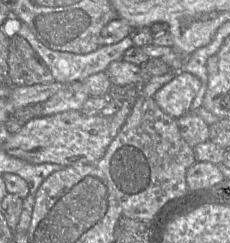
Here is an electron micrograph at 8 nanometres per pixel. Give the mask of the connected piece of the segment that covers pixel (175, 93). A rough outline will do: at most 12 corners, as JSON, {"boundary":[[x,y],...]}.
{"boundary":[[178,71],[153,96],[178,119],[190,112],[200,88],[193,74]]}

